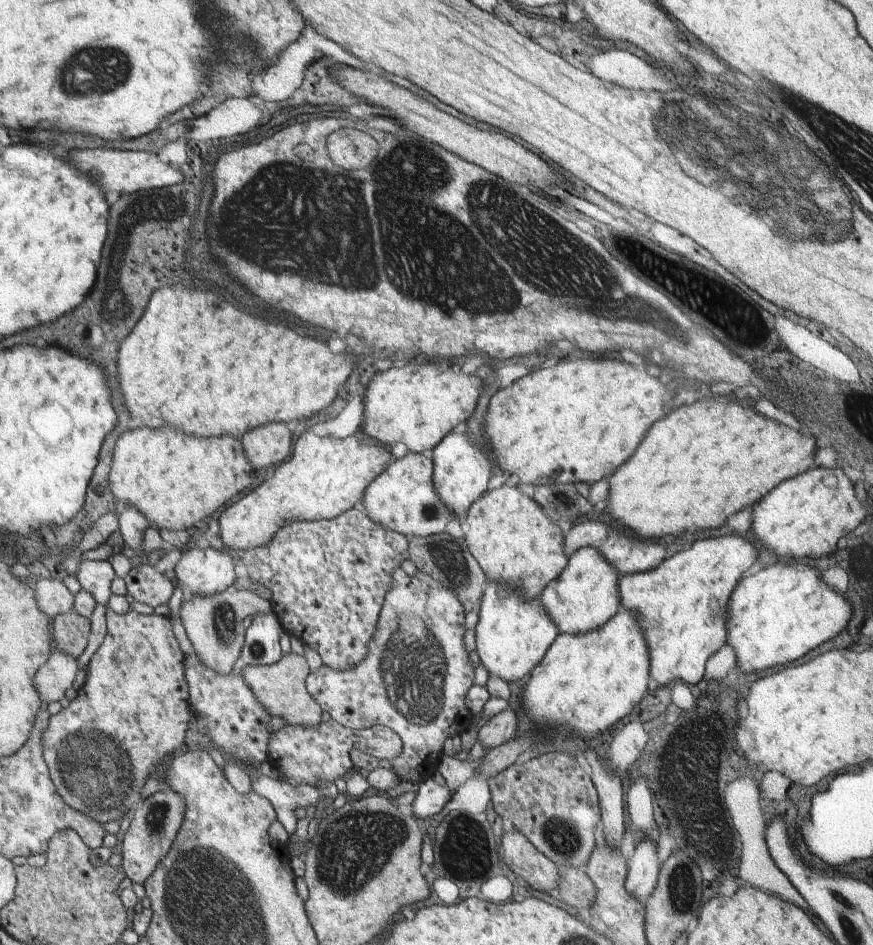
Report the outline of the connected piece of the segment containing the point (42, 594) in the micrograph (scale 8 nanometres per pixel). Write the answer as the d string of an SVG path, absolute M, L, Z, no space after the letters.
M40 579L34 582L38 608L52 620L55 616L73 610L74 595L68 591L63 581Z

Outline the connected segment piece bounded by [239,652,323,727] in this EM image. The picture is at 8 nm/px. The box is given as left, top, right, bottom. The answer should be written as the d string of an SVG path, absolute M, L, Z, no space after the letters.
M291 652L276 664L270 666L245 665L239 671L242 672L245 683L270 718L278 716L286 722L286 725L301 727L315 727L321 723L320 716L323 710L308 692L305 680L311 672L303 656Z

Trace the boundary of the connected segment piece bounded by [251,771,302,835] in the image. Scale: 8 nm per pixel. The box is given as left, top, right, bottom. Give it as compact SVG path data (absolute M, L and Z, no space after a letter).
M260 771L258 774L251 780L251 790L272 803L278 822L281 822L291 835L297 827L298 818L294 812L299 807L302 792L298 792L295 786L282 779L273 779Z

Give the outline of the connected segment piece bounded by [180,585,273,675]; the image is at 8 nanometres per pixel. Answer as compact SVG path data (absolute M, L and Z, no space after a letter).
M244 588L226 589L226 592L217 595L201 597L192 595L183 600L180 609L180 618L186 634L192 642L192 646L202 662L209 666L215 673L228 675L240 656L240 650L244 650L245 632L244 620L248 616L254 617L263 613L272 613L272 602L261 599L256 593L246 591Z

